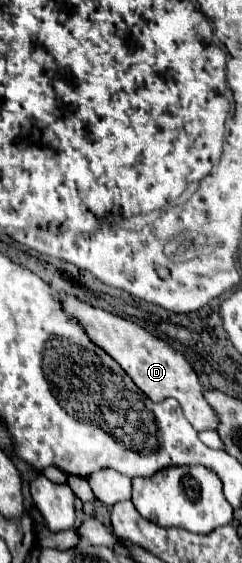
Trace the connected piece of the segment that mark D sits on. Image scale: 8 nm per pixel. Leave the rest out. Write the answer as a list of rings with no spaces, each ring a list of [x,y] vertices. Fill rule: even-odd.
[[[56,294],[64,312],[78,320],[80,326],[86,330],[88,338],[102,350],[106,350],[106,354],[110,354],[120,368],[132,378],[132,382],[146,392],[146,396],[154,402],[162,402],[166,398],[174,398],[180,402],[188,422],[200,432],[200,430],[216,430],[218,424],[218,416],[214,416],[214,410],[210,408],[210,404],[202,398],[202,386],[198,382],[196,372],[192,370],[190,362],[184,358],[184,354],[176,352],[166,340],[150,334],[148,330],[144,330],[140,324],[120,318],[116,314],[110,314],[106,310],[94,308],[88,302],[82,302],[74,296],[68,294]]]

